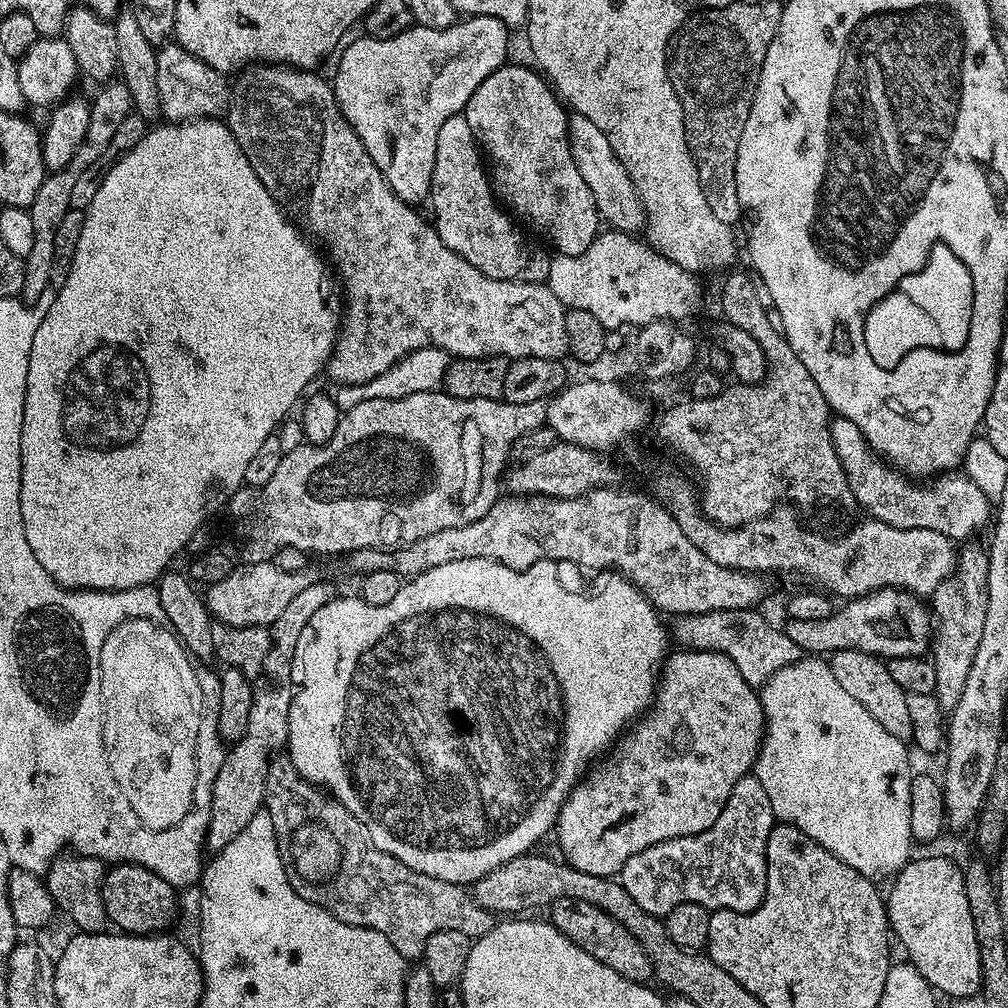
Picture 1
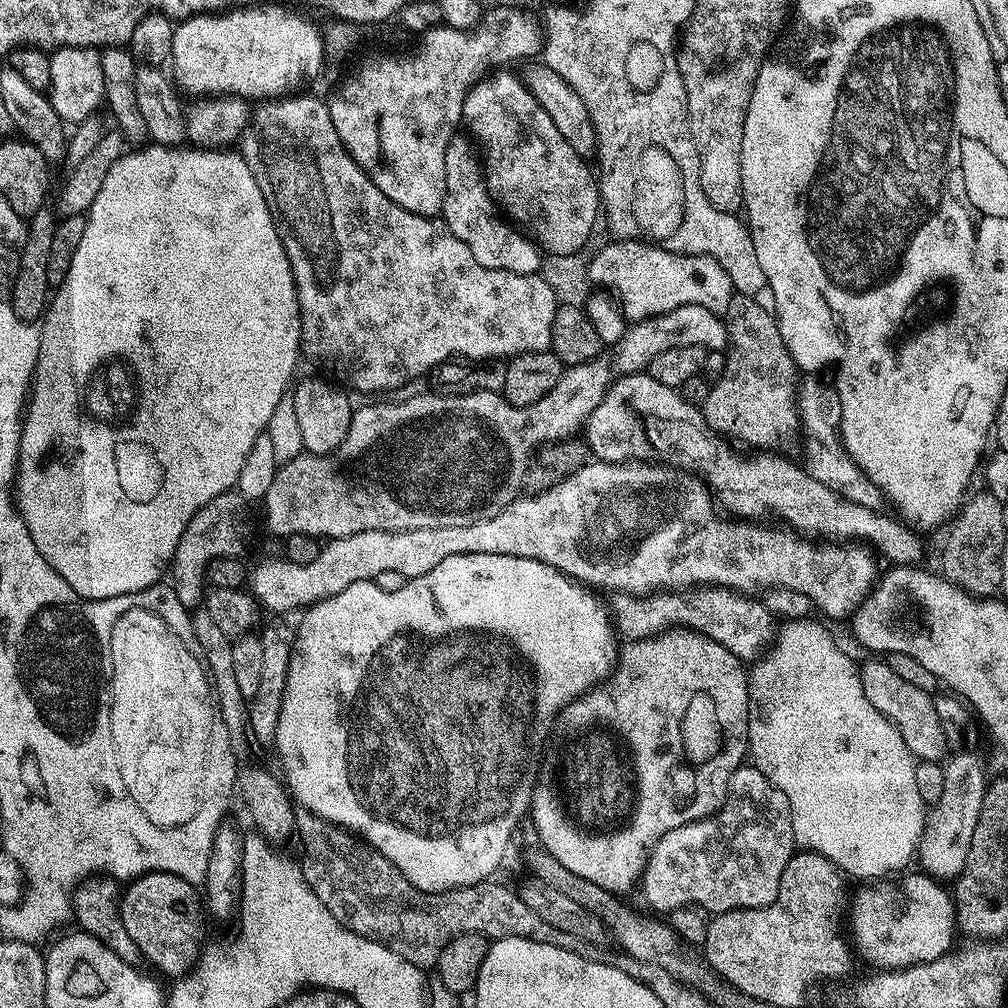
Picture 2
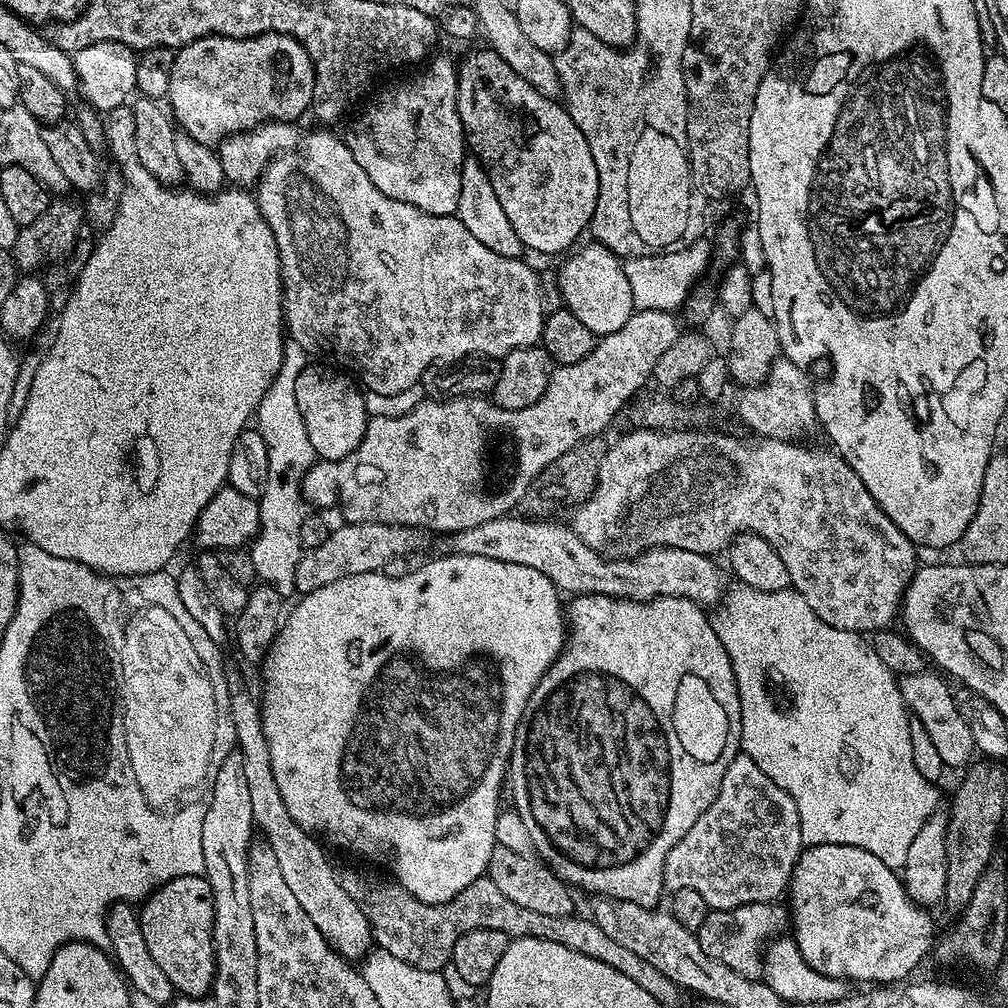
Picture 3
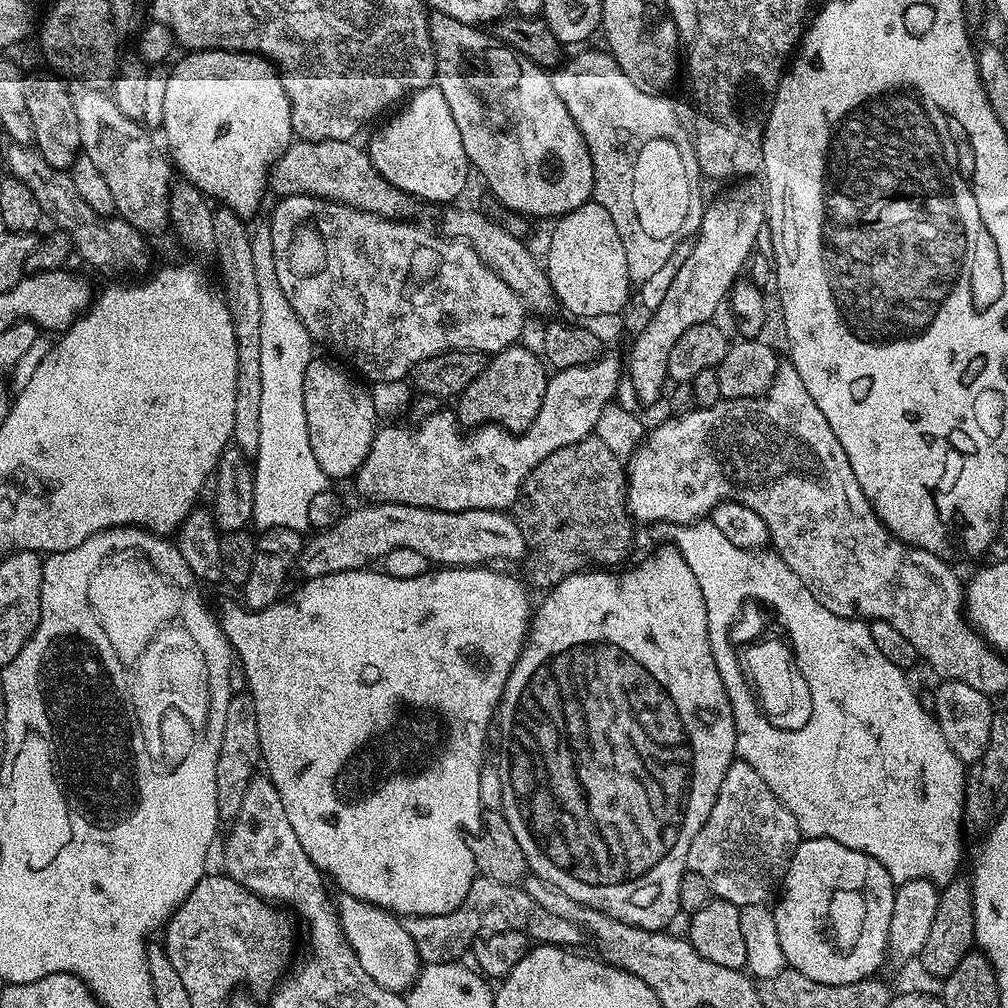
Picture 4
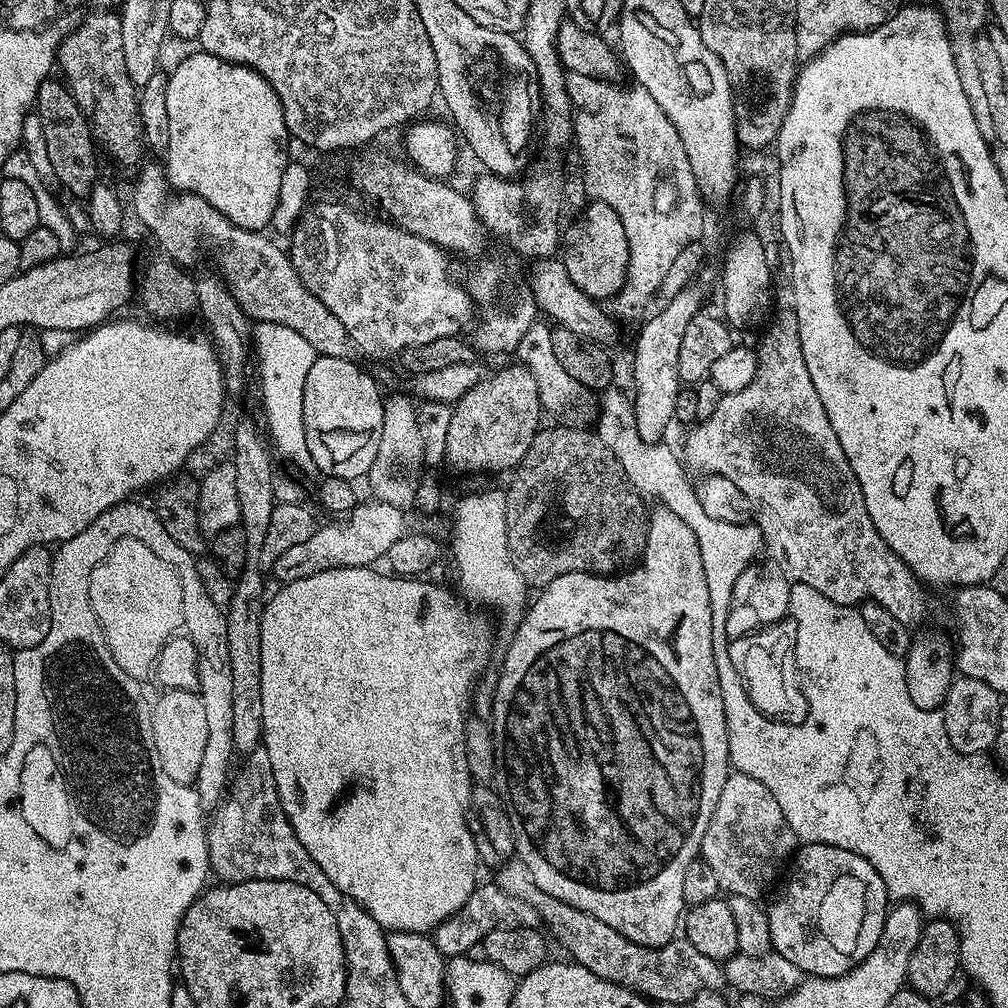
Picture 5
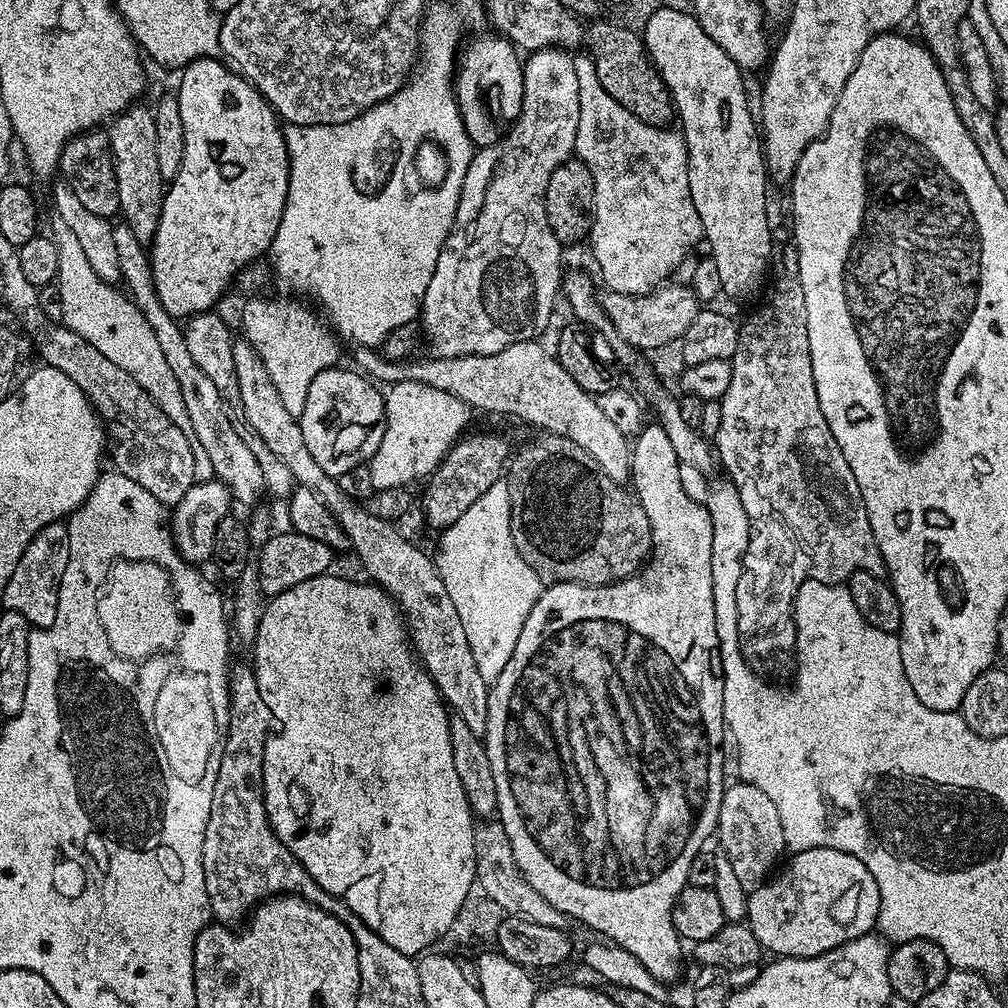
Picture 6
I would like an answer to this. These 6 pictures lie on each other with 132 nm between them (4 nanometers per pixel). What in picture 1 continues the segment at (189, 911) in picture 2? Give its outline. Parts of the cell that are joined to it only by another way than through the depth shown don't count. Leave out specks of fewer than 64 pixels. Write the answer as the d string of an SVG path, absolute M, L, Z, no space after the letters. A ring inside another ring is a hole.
M114 864L104 873L102 902L109 921L121 933L160 934L176 920L176 892L170 882L140 864Z

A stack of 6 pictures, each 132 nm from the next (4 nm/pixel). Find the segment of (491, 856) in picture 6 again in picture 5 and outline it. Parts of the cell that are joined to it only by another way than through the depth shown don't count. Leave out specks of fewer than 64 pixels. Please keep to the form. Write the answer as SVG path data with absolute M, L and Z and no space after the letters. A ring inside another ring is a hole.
M518 858L499 865L495 872L494 883L499 888L506 894L512 894L514 898L522 898L522 902L532 906L550 936L552 931L551 939L556 939L572 955L569 957L575 963L590 970L590 974L598 974L598 978L606 978L606 982L620 984L623 988L647 996L657 1005L678 1003L681 1006L691 1002L702 989L719 989L725 983L721 965L706 958L706 954L698 954L698 950L694 950L688 940L677 938L657 948L630 942L630 938L618 934L614 926L606 926L606 922L594 918L594 914L586 914L570 906L570 902L554 898L554 894L546 894L546 890L542 890L542 886L534 882L528 867Z

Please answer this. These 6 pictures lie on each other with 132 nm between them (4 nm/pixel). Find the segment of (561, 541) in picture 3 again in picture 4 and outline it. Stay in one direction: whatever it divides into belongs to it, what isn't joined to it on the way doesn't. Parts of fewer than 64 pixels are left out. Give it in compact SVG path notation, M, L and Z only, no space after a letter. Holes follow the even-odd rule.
M375 504L373 506L364 506L364 507L368 507L368 508L356 508L353 510L353 512L350 512L350 510L345 511L343 513L343 516L337 522L336 525L334 525L332 528L326 529L324 531L317 531L315 533L315 535L312 536L312 537L314 537L313 540L310 541L309 544L307 541L307 543L305 543L303 545L303 547L301 547L300 559L298 561L298 572L301 572L301 574L302 574L301 577L311 578L313 576L325 576L326 574L334 574L335 572L354 572L357 570L364 570L364 569L367 569L369 567L369 565L371 565L371 564L368 564L371 562L371 560L379 561L381 558L388 555L388 553L390 553L390 551L401 549L402 547L406 547L407 549L415 550L417 553L422 554L423 557L428 560L429 565L432 565L432 566L492 566L497 563L495 560L520 560L523 558L523 556L525 559L525 557L527 557L529 555L528 544L524 540L524 535L522 534L522 530L520 529L520 527L517 526L516 521L512 519L511 515L509 515L509 513L504 510L497 510L495 508L475 508L474 510L462 510L461 512L438 512L436 510L430 510L429 508L418 508L416 506L406 506L405 504Z

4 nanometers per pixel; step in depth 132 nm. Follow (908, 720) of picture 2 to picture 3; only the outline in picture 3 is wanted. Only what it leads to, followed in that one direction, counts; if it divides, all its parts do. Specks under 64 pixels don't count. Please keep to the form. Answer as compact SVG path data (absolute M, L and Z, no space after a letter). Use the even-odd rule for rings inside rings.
M925 670L913 676L903 677L898 684L899 695L905 709L914 717L915 723L924 728L930 742L934 742L934 750L938 752L938 758L942 758L945 769L952 770L952 768L960 767L963 769L969 763L967 760L972 754L974 755L974 728L964 721L965 713L957 697L955 700L951 690L944 685L945 677L931 671Z

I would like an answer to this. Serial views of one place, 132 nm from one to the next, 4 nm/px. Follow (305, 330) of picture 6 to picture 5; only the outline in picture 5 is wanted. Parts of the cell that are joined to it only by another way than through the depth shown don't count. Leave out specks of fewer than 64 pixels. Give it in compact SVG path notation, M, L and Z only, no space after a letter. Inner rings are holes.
M257 323L254 328L254 348L260 351L260 392L264 395L264 416L268 419L266 432L274 445L275 455L285 461L291 456L302 456L307 461L304 383L308 368L314 366L316 361L316 351L308 345L306 338L280 328L277 324L262 323Z

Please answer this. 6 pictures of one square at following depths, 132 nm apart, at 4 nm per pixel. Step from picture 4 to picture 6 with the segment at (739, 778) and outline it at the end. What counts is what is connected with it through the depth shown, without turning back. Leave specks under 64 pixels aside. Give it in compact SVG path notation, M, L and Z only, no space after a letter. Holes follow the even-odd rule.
M743 782L735 783L729 783L724 790L716 823L718 840L720 836L718 848L730 860L731 868L742 886L751 890L769 879L770 873L777 867L776 859L786 852L782 818L778 818L778 809L774 802L770 802L770 798L766 798L766 794L758 790L758 786Z

